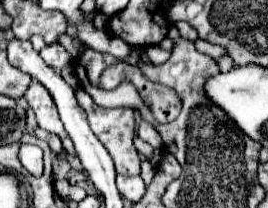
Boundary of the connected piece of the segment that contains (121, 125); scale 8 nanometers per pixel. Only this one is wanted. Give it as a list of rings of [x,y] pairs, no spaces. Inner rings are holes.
[[[84,89],[76,91],[76,99],[86,111],[94,135],[112,155],[116,172],[124,176],[140,175],[140,155],[134,147],[134,111],[98,107]]]

